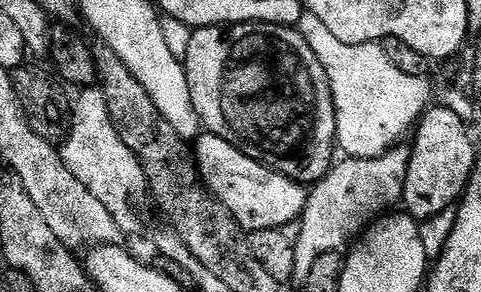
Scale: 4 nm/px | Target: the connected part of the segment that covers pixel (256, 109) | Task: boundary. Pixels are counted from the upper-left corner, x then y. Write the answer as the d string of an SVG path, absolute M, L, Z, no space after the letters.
M259 21L229 28L212 25L195 29L183 64L191 103L208 132L234 142L260 165L300 181L306 187L329 174L335 164L337 108L327 71L300 31L287 25L262 25Z

